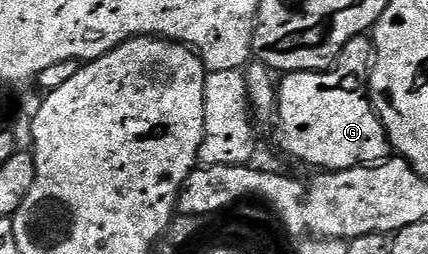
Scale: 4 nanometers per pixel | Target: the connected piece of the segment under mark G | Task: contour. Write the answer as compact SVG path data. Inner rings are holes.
M363 34L352 38L333 61L331 67L320 72L287 72L277 85L278 144L294 160L311 164L314 170L343 172L349 168L364 168L391 159L390 139L368 95L368 77L374 62L374 41Z

